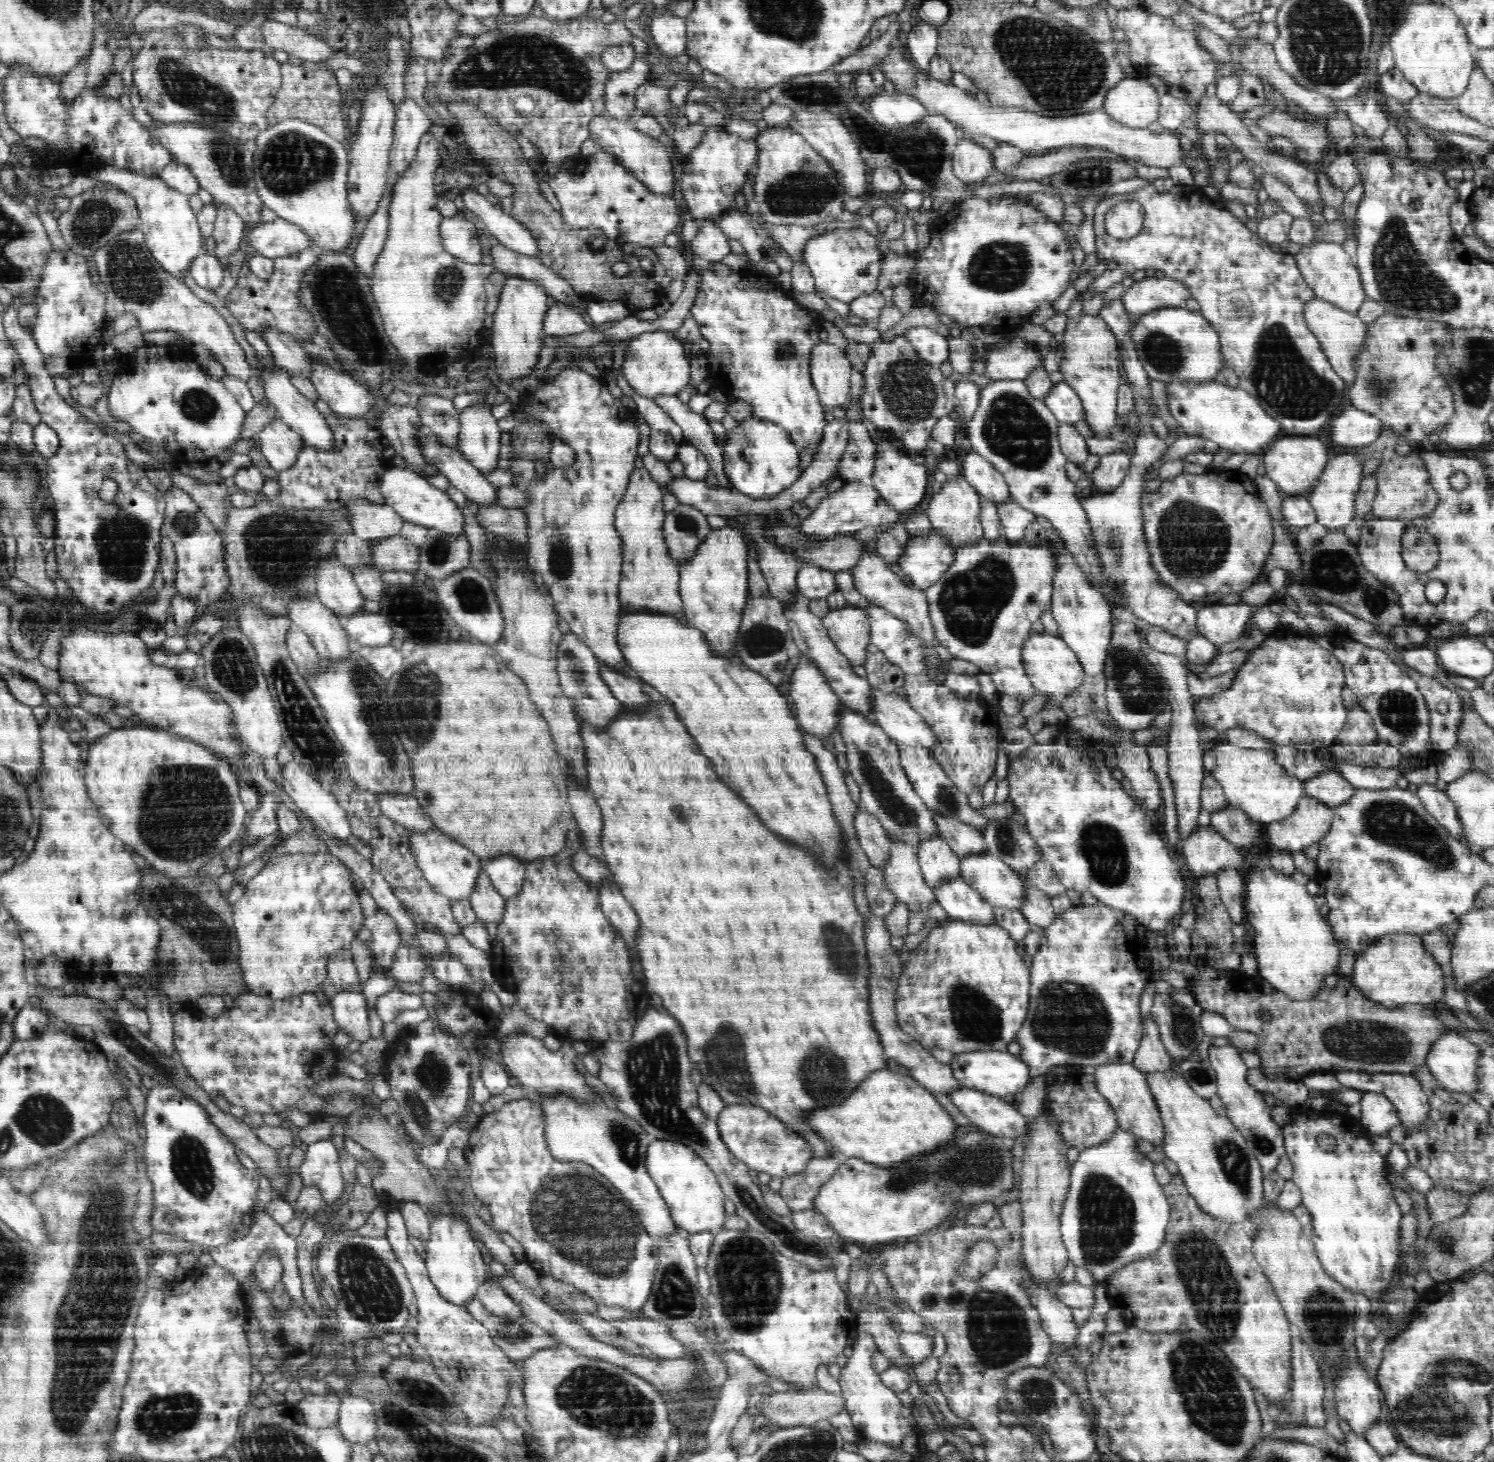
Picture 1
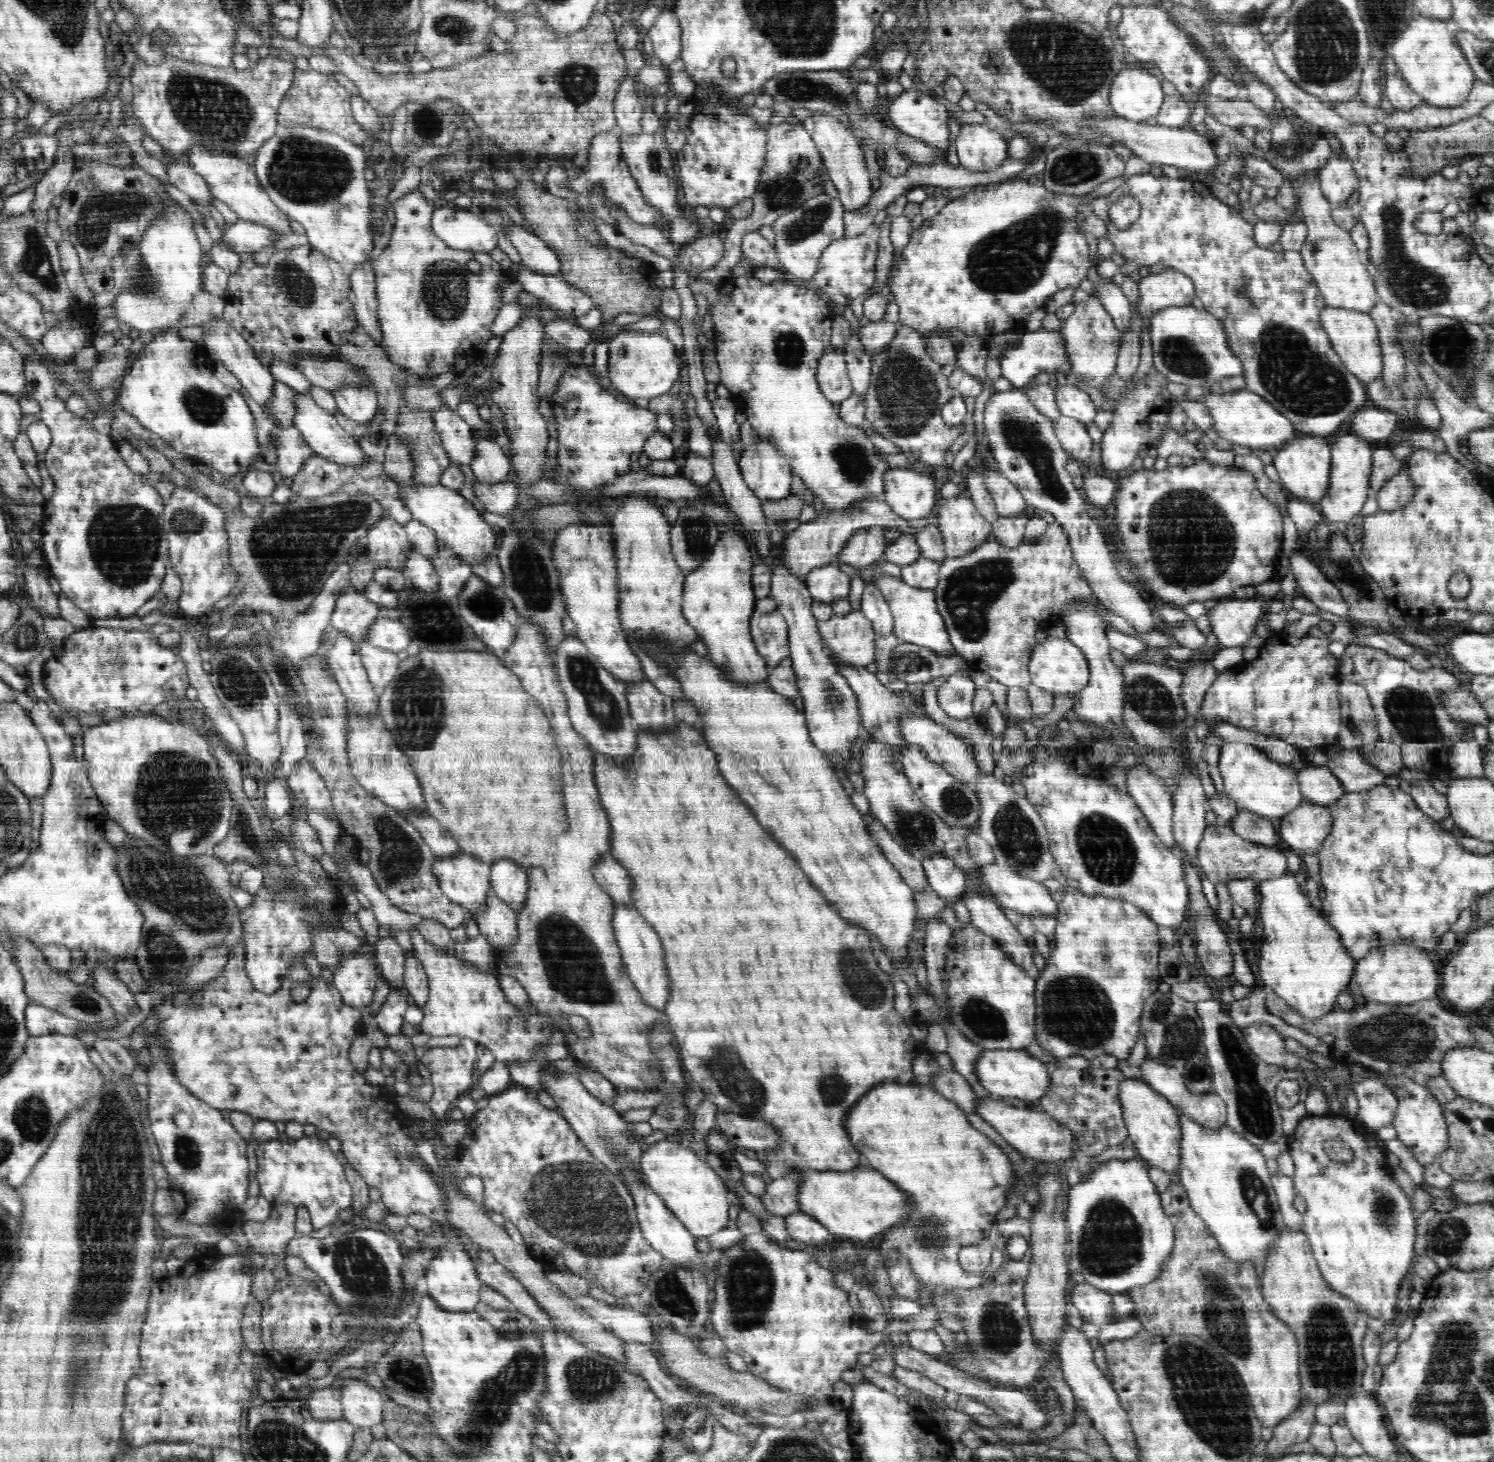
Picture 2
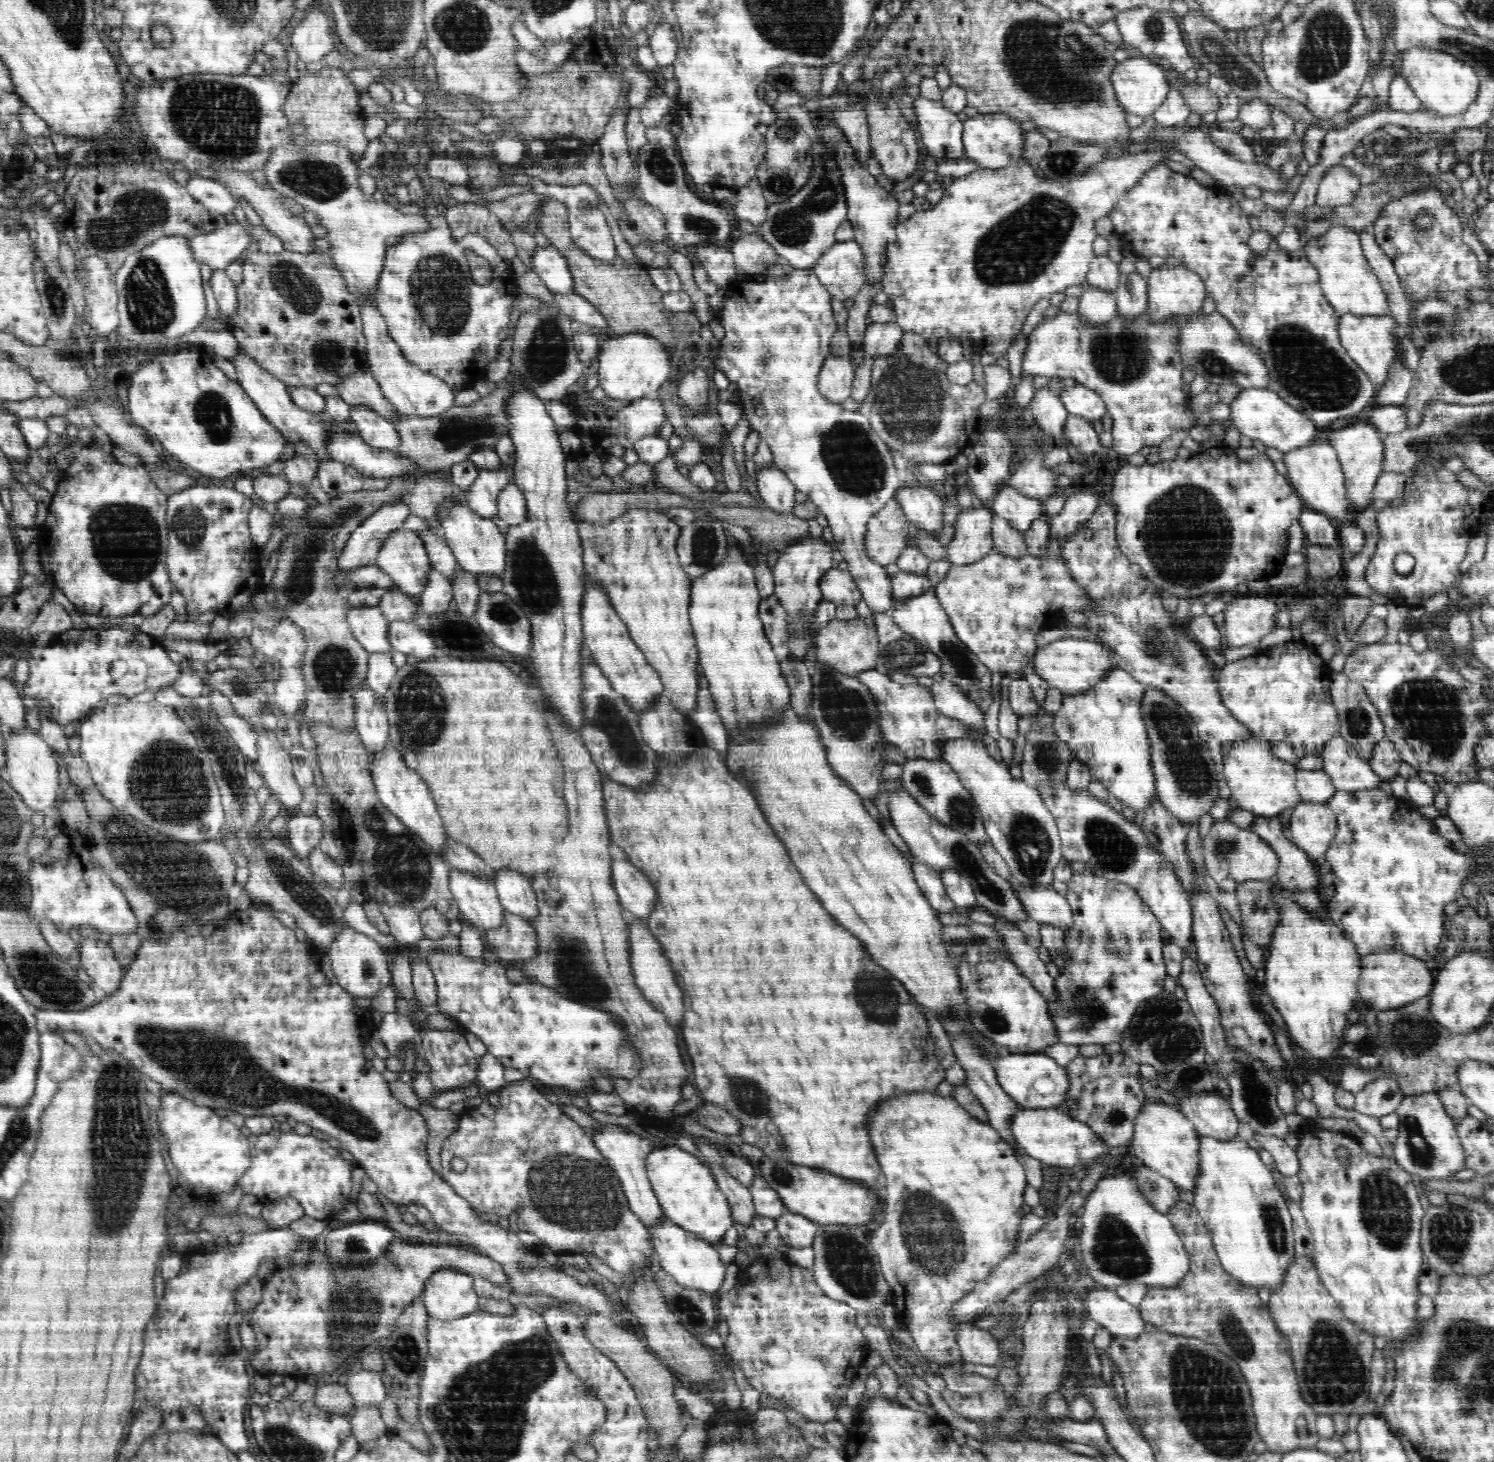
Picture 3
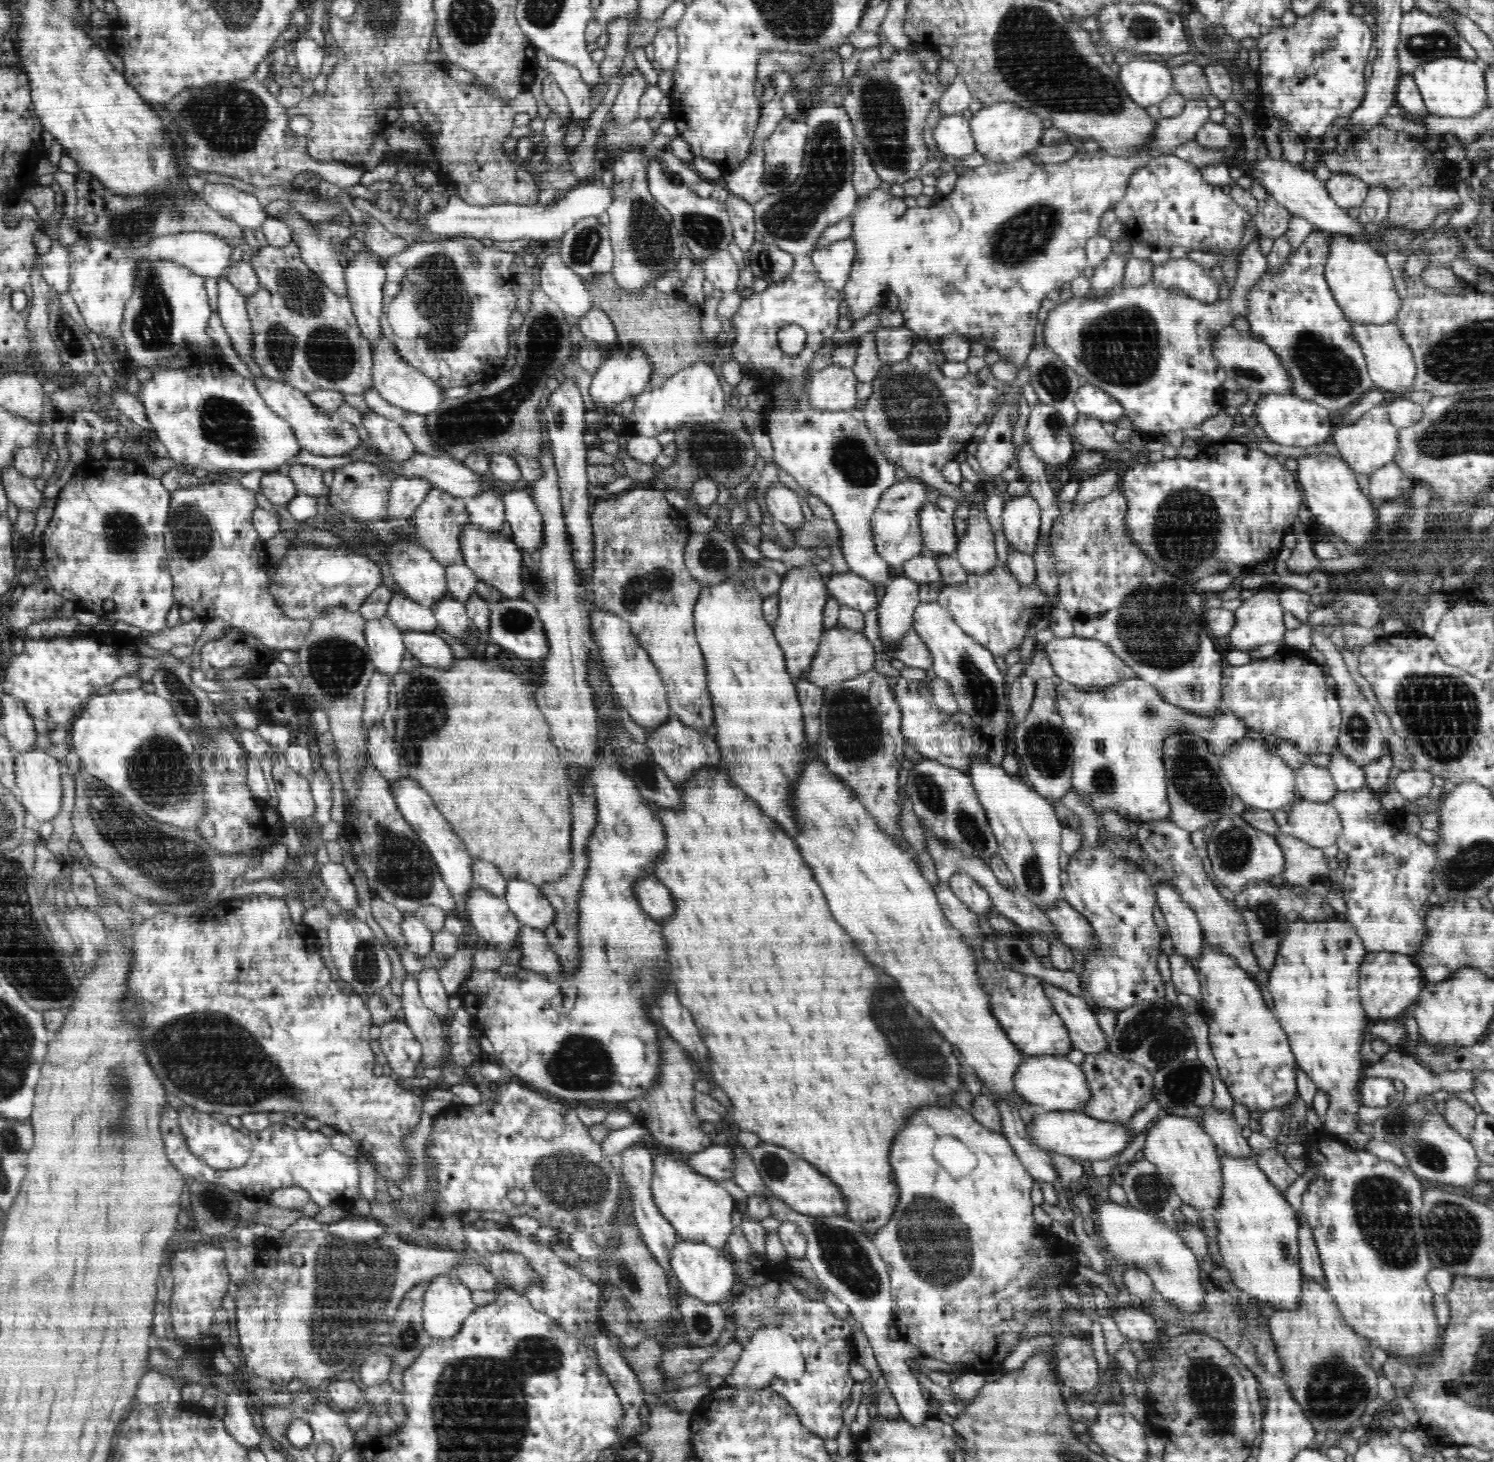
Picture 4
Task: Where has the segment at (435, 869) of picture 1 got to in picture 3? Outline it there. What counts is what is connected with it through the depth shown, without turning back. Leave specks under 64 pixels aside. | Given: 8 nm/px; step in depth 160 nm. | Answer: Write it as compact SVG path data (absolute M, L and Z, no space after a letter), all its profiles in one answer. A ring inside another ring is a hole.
M452 870L449 889L465 923L481 931L498 928L503 923L505 907L499 901L493 879Z

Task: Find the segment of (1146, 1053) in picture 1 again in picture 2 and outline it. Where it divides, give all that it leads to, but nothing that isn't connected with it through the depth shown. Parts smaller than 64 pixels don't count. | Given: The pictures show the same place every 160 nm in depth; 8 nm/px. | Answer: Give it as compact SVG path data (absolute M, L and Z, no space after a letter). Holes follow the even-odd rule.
M1148 1058L1142 1062L1140 1072L1142 1072L1142 1079L1147 1083L1156 1093L1162 1094L1170 1104L1173 1104L1182 1113L1186 1114L1189 1119L1196 1121L1196 1123L1203 1127L1215 1129L1226 1125L1227 1108L1224 1101L1215 1093L1196 1094L1190 1092L1184 1084L1181 1071L1177 1066L1168 1066L1155 1060Z

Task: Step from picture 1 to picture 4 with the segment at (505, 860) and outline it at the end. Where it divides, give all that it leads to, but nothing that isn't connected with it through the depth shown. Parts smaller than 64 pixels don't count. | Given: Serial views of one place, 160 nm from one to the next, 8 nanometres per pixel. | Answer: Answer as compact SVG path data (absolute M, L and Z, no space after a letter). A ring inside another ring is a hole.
M525 880L507 881L505 899L510 912L524 925L543 930L552 924L555 910L539 887Z

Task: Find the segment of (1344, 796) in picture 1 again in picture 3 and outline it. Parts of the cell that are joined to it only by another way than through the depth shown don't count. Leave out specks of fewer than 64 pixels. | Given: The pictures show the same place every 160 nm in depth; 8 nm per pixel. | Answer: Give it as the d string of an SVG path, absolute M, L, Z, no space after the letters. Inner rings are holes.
M1297 769L1295 783L1302 801L1327 803L1337 791L1333 780L1323 770Z

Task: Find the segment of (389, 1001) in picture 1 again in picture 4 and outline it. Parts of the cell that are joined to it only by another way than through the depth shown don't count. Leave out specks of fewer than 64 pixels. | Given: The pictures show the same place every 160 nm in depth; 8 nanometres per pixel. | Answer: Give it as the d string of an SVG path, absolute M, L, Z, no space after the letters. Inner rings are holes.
M401 1017L380 1027L382 1033L378 1041L391 1069L402 1081L412 1080L423 1058L420 1042Z

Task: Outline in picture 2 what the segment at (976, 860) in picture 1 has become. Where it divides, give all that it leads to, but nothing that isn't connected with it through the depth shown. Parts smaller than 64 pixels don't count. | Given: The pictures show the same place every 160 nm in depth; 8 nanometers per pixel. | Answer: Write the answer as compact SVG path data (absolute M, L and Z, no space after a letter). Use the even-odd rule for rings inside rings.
M998 861L981 866L981 880L1001 908L1018 911L1030 918L1057 913L1057 904L1040 881L1030 880Z

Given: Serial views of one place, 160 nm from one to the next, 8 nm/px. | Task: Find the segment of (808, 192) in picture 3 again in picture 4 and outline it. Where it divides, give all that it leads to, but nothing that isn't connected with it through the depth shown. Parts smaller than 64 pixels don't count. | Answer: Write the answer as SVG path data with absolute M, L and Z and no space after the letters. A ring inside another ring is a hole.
M820 101L802 112L808 126L804 160L798 180L779 197L767 195L754 207L756 239L774 244L792 255L810 255L816 240L832 224L853 212L859 203L853 185L855 131L843 106Z

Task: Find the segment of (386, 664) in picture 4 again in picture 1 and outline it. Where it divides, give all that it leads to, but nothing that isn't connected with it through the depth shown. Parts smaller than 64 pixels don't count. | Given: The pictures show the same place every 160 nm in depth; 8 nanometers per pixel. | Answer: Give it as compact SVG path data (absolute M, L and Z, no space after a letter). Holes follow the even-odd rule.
M335 558L320 562L316 585L315 599L332 610L335 616L344 618L365 611L365 600L351 571Z

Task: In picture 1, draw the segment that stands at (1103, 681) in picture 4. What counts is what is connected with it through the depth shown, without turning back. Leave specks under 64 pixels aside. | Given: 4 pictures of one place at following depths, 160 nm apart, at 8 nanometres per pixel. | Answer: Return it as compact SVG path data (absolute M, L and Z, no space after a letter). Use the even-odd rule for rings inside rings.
M1032 633L1022 647L1022 660L1026 675L1030 678L1034 689L1055 697L1063 697L1076 691L1085 681L1089 680L1077 654L1066 644L1062 636L1049 633Z

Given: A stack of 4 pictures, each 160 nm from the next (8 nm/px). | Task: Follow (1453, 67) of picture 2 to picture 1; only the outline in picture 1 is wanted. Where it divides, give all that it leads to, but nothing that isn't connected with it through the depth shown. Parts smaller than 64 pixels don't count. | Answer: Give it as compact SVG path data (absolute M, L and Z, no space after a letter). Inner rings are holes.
M1413 1L1404 20L1388 36L1388 42L1403 76L1422 93L1444 100L1455 100L1470 84L1475 68L1474 48L1460 19L1449 6L1441 2Z

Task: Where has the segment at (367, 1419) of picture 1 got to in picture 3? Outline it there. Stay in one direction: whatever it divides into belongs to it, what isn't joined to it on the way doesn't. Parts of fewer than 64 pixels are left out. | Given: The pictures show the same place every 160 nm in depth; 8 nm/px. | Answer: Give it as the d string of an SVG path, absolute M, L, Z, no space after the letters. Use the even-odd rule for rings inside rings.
M360 1370L346 1377L345 1387L355 1406L381 1404L387 1397L387 1390L378 1371Z

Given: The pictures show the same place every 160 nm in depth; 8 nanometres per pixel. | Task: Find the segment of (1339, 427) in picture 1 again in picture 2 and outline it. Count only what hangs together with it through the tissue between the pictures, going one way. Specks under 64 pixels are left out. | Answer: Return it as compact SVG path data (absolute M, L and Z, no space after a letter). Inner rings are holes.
M1364 406L1350 417L1350 420L1352 420L1350 432L1376 444L1392 434L1398 419L1400 418L1389 410Z

